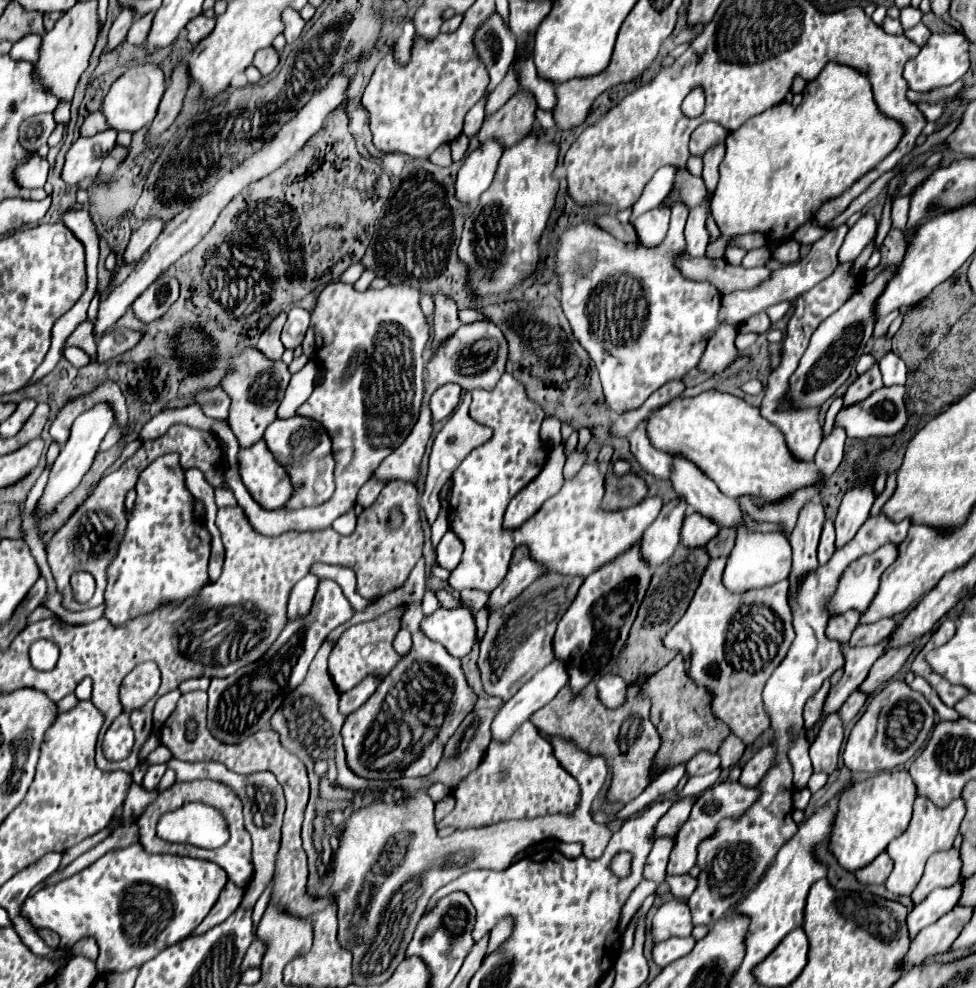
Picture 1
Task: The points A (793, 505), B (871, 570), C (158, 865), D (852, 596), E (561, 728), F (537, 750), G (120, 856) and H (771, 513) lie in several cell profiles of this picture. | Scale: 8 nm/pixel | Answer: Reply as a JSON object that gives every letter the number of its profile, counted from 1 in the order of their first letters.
{"A":1,"B":2,"C":3,"D":2,"E":4,"F":5,"G":3,"H":1}

